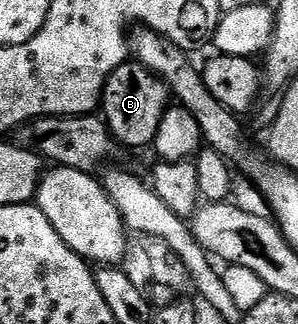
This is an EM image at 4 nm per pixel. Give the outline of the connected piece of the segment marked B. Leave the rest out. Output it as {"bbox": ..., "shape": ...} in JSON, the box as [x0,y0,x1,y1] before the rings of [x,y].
{"bbox":[101,61,169,148],"shape":[[[138,61],[123,63],[110,75],[103,86],[101,115],[105,120],[111,138],[116,144],[127,147],[150,148],[157,137],[157,129],[161,125],[163,115],[169,106],[169,88],[161,79],[156,79],[152,71],[148,71]]]}

